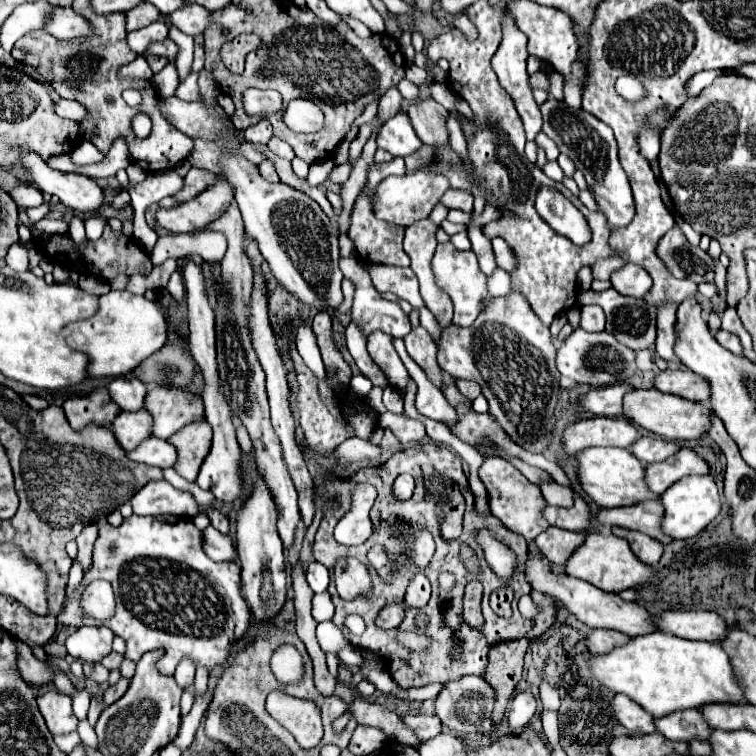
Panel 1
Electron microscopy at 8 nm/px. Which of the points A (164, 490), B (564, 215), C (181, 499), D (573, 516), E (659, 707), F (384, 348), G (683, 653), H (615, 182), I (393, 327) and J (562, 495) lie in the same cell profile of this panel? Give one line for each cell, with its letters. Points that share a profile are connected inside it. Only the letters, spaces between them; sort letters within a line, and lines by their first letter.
A C
B
D
E G
F
H
I
J

